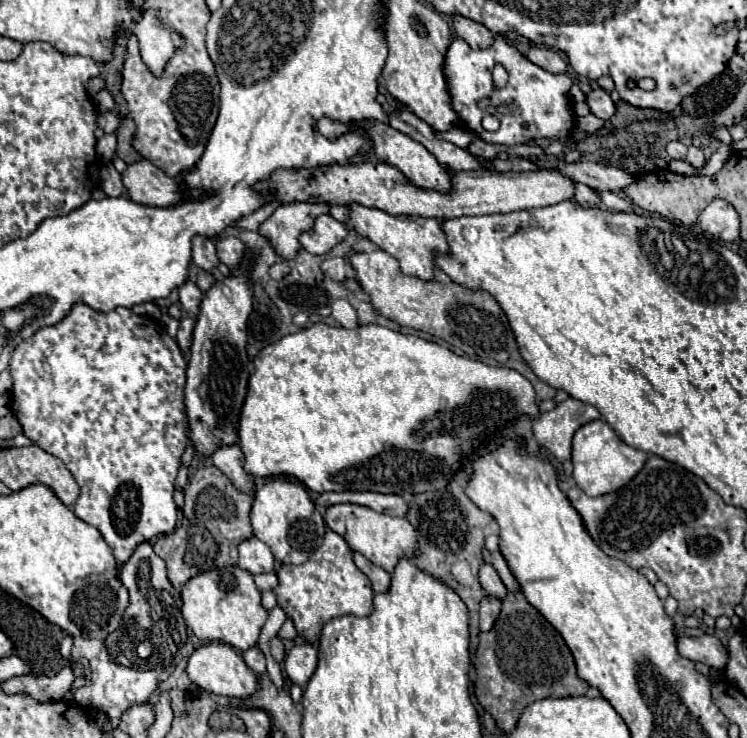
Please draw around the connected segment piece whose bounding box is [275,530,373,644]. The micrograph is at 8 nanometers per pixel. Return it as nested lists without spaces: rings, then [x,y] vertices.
[[[327,530],[323,544],[315,550],[311,560],[299,566],[283,564],[277,570],[277,576],[277,602],[287,612],[287,616],[293,618],[299,636],[303,636],[309,644],[319,640],[319,632],[331,618],[345,614],[369,616],[373,612],[371,580],[355,566],[351,548],[333,530]]]

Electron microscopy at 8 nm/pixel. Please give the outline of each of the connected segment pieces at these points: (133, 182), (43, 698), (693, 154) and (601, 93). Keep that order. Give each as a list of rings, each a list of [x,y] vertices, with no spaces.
[[[149,160],[129,164],[121,174],[125,194],[133,202],[145,206],[173,206],[181,200],[181,184],[177,178],[165,176],[163,170]]]
[[[63,668],[57,676],[17,676],[5,680],[1,690],[5,694],[29,694],[33,700],[39,702],[59,702],[63,700],[65,692],[71,688],[75,676],[71,668]]]
[[[689,146],[689,154],[687,154],[685,162],[687,162],[689,166],[693,166],[695,170],[703,168],[703,166],[705,166],[705,154],[703,154],[703,150],[697,148],[697,146]]]
[[[595,88],[587,94],[587,106],[591,110],[591,114],[595,114],[601,120],[609,120],[615,114],[615,104],[609,96],[609,92]]]

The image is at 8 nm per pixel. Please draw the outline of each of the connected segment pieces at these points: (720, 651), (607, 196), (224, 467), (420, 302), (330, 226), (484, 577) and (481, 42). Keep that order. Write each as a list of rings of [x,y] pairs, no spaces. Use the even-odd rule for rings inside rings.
[[[677,636],[677,652],[693,662],[703,662],[711,668],[723,668],[727,664],[727,650],[715,636]]]
[[[595,190],[595,192],[597,192],[597,196],[601,198],[601,202],[603,202],[609,210],[613,210],[613,212],[633,212],[633,206],[629,204],[627,198],[621,198],[621,196],[615,194],[615,192],[603,192],[603,190]]]
[[[221,446],[213,456],[211,456],[213,464],[231,480],[231,484],[235,484],[235,488],[239,488],[241,492],[253,494],[255,492],[255,482],[253,478],[243,470],[243,452],[241,446]]]
[[[375,250],[371,254],[353,252],[349,256],[349,264],[353,266],[357,282],[369,296],[375,312],[397,322],[399,326],[417,328],[429,332],[431,336],[443,338],[447,344],[463,350],[471,358],[505,364],[505,360],[517,352],[517,342],[509,328],[507,316],[489,292],[469,290],[455,282],[441,284],[437,280],[407,276],[399,270],[399,262],[383,250]]]
[[[321,214],[315,218],[311,230],[301,232],[299,242],[311,254],[325,254],[337,246],[347,236],[347,226],[335,220],[331,214]]]
[[[485,564],[481,570],[479,570],[479,582],[481,582],[481,586],[483,586],[483,590],[487,592],[487,594],[491,594],[491,596],[495,596],[495,598],[505,598],[505,594],[507,594],[507,588],[505,588],[505,584],[501,582],[501,578],[499,578],[499,574],[495,572],[495,568],[491,566],[491,564]]]
[[[455,14],[453,28],[455,28],[455,34],[463,38],[471,48],[489,48],[493,44],[493,32],[489,32],[483,24],[471,18]]]

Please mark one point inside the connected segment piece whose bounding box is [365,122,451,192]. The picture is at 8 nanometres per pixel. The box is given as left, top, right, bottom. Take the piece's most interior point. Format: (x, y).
(391, 146)

